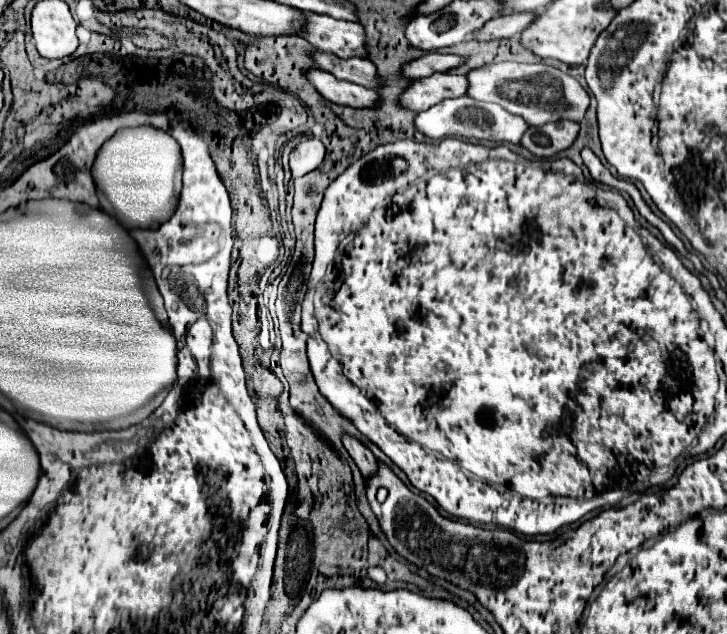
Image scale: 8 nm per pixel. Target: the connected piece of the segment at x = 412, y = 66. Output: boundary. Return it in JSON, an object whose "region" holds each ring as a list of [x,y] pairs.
{"region":[[[431,52],[431,54],[425,54],[423,58],[411,60],[409,64],[403,64],[403,68],[401,68],[401,76],[407,78],[407,80],[417,80],[417,78],[431,76],[431,74],[435,74],[435,72],[447,72],[449,68],[461,66],[463,62],[465,62],[463,56]]]}

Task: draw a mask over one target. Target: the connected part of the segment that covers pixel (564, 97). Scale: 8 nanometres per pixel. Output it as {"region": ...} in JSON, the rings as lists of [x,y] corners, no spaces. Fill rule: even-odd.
{"region":[[[537,60],[533,64],[517,64],[517,62],[501,62],[501,64],[485,64],[467,72],[467,96],[479,102],[493,102],[505,108],[509,114],[521,116],[527,124],[539,126],[545,122],[555,122],[559,118],[579,122],[589,106],[589,94],[581,88],[581,84],[561,72],[559,68],[547,64],[545,60]]]}

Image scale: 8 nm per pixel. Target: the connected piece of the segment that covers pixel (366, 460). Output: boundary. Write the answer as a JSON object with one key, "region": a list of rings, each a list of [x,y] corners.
{"region":[[[343,434],[343,446],[349,452],[349,456],[355,460],[355,464],[361,470],[363,478],[371,476],[377,470],[377,460],[375,460],[373,452],[361,440],[353,438],[351,434]]]}

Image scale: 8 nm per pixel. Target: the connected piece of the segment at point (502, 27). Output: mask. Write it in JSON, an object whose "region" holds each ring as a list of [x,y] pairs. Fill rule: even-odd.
{"region":[[[511,12],[505,16],[495,16],[493,20],[485,22],[483,28],[471,32],[471,36],[467,36],[467,40],[509,40],[515,34],[519,34],[529,22],[531,18],[535,18],[535,14],[527,14],[527,12]]]}

